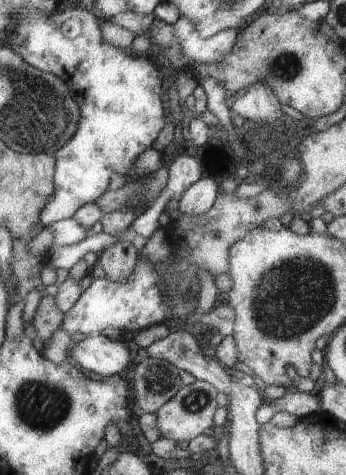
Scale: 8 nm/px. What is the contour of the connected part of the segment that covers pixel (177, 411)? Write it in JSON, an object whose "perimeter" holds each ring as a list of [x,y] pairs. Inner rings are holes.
{"perimeter":[[[195,380],[190,385],[182,385],[177,393],[157,411],[158,427],[161,437],[175,441],[191,441],[213,425],[213,413],[217,411],[217,390],[209,382]]]}

